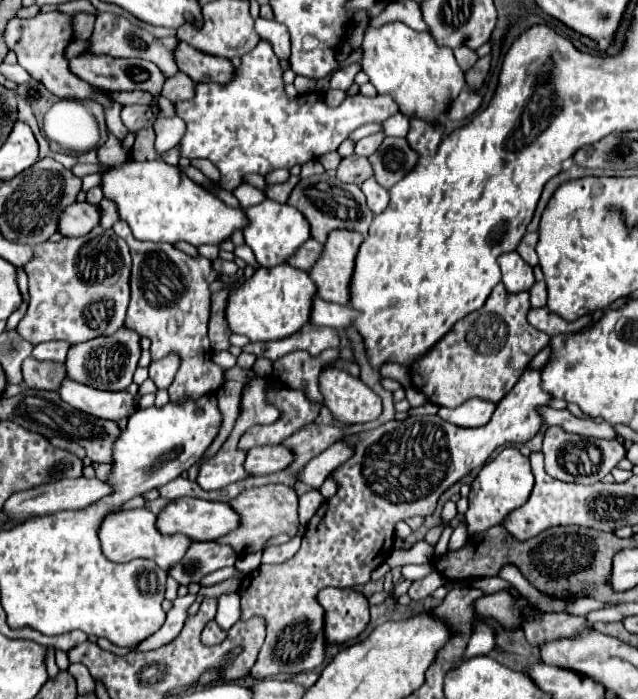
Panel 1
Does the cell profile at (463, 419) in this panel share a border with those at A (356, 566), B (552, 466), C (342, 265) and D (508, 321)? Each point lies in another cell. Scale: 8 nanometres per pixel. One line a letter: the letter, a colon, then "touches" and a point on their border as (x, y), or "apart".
A: touches (466, 427)
B: apart
C: apart
D: touches (467, 400)

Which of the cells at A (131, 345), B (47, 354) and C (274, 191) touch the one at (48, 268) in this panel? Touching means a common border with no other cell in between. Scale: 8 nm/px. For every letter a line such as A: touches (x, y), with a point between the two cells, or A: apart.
A: touches (97, 336)
B: touches (53, 340)
C: apart

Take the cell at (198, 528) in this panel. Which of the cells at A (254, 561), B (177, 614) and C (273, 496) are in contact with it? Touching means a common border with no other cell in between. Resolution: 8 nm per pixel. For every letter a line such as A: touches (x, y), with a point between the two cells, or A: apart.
A: apart
B: apart
C: touches (238, 523)

